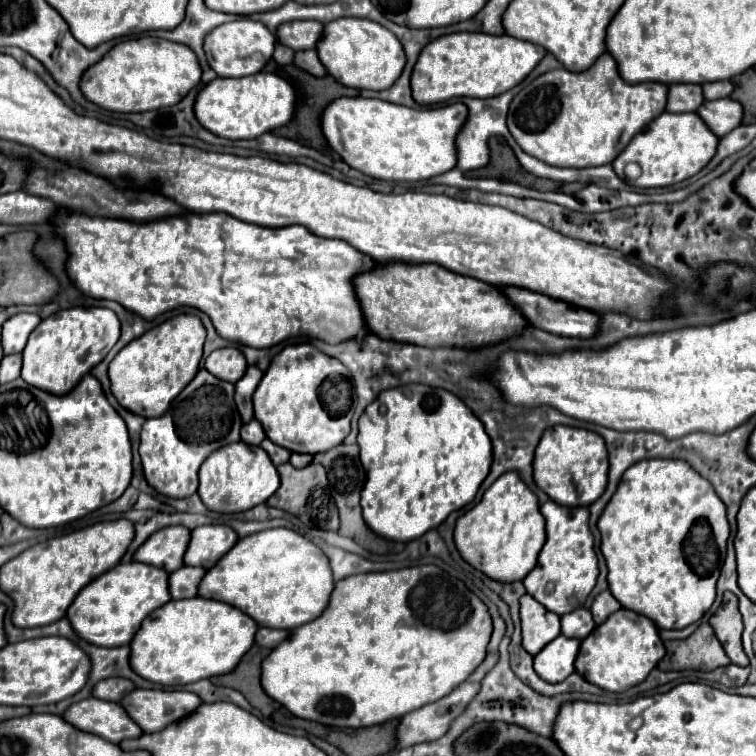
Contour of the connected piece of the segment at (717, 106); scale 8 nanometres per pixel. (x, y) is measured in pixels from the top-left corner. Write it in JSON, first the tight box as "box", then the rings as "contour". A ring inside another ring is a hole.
{"box":[697,97,743,137],"contour":[[[727,97],[727,99],[717,99],[717,101],[705,101],[697,109],[697,115],[717,137],[723,137],[741,123],[743,107],[737,101]]]}

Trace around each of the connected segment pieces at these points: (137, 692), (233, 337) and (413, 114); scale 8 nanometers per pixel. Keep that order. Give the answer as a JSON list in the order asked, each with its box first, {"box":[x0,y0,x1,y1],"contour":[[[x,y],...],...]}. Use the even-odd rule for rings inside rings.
[{"box":[119,689,201,733],"contour":[[[133,689],[119,705],[145,731],[155,733],[187,717],[199,707],[201,699],[189,691],[161,691],[161,689]]]},{"box":[55,209,377,349],"contour":[[[67,209],[61,211],[55,225],[59,235],[67,241],[71,253],[67,273],[77,289],[95,299],[117,301],[143,319],[155,319],[175,307],[195,307],[211,317],[215,331],[223,339],[257,349],[273,347],[297,335],[339,345],[347,339],[363,339],[363,335],[369,333],[353,281],[363,271],[375,269],[377,263],[355,251],[347,241],[317,237],[303,225],[269,229],[243,223],[227,213],[191,213],[183,217],[165,217],[153,223],[133,223],[89,217]]]},{"box":[321,97,467,181],"contour":[[[339,97],[321,113],[321,129],[341,159],[375,179],[383,181],[425,181],[457,165],[455,137],[467,119],[463,103],[435,109],[411,109],[381,99]]]}]

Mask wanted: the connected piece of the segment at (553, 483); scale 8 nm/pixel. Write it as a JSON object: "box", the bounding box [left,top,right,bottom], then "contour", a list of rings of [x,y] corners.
{"box":[533,425,609,507],"contour":[[[555,425],[543,431],[541,441],[535,449],[533,459],[533,479],[541,491],[545,491],[555,503],[567,507],[591,505],[601,497],[607,485],[609,455],[603,439],[587,429]]]}

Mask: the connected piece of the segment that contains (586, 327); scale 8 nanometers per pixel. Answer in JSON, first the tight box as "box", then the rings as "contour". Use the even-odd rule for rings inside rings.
{"box":[503,287,601,339],"contour":[[[505,287],[503,291],[523,311],[523,315],[529,319],[531,325],[535,325],[535,327],[539,327],[547,333],[561,335],[561,337],[579,337],[579,339],[591,339],[599,333],[601,317],[595,315],[595,313],[589,313],[581,307],[571,305],[571,303],[555,301],[547,295],[539,295],[539,293],[533,293],[533,291],[523,291],[523,289],[517,289],[517,287]]]}

